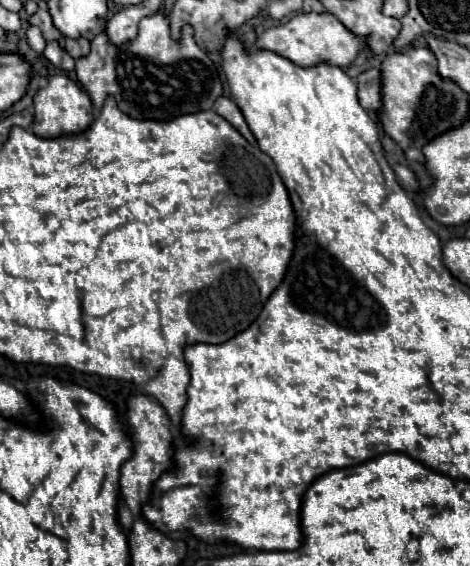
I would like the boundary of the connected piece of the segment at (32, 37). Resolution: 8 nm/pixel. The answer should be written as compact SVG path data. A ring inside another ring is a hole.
M29 26L29 30L27 30L27 42L29 42L29 46L31 46L37 54L41 54L43 48L45 48L45 40L43 40L41 30L39 30L37 26Z

